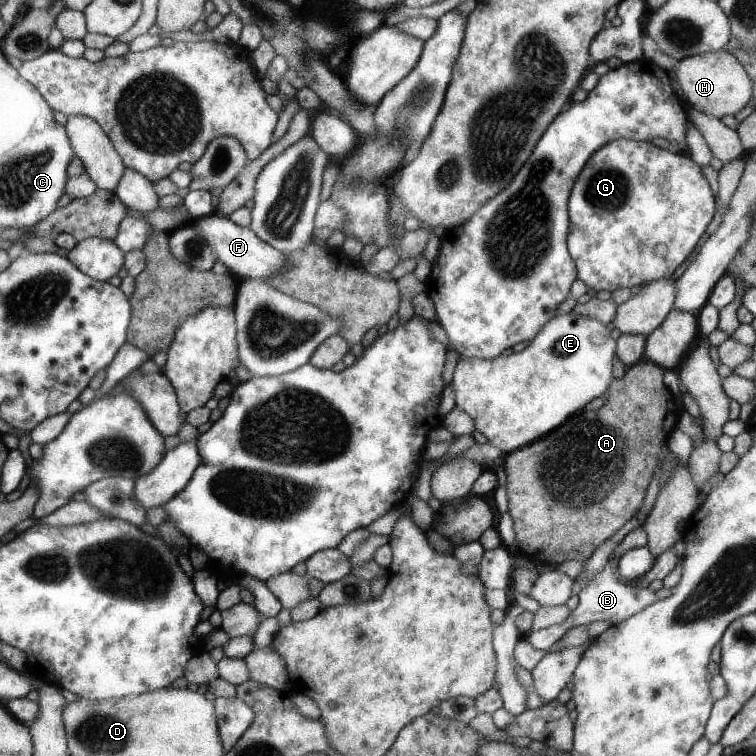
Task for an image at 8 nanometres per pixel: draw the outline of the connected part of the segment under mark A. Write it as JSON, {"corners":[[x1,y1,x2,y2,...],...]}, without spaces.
{"corners":[[646,358,627,367,624,376,614,379,608,398,597,410,583,411,569,418,544,438,526,445,504,457,509,512,519,551,540,565,560,564,565,560,586,562,592,553,622,528,638,510,644,492,652,480,658,446,668,440,668,434,678,420,678,408,672,392,664,386,664,367]]}

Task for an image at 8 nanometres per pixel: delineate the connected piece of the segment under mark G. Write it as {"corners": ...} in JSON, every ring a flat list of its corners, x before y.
{"corners":[[616,139,608,144,602,145,600,149,594,152,593,156,586,161,585,168,581,170,578,176,578,186,574,187,574,194,570,193,570,254,574,254,574,260,578,262,577,278,586,286,596,292,608,290,612,292,616,288,628,287,634,291,642,285,656,281,664,277,670,277,671,274,689,258,689,254,695,252,706,235,705,230,709,226,710,220,713,220,714,210,714,192,704,178,700,165,693,161,692,157,682,154,672,154,666,149,658,148,649,141,635,141,632,139]]}

